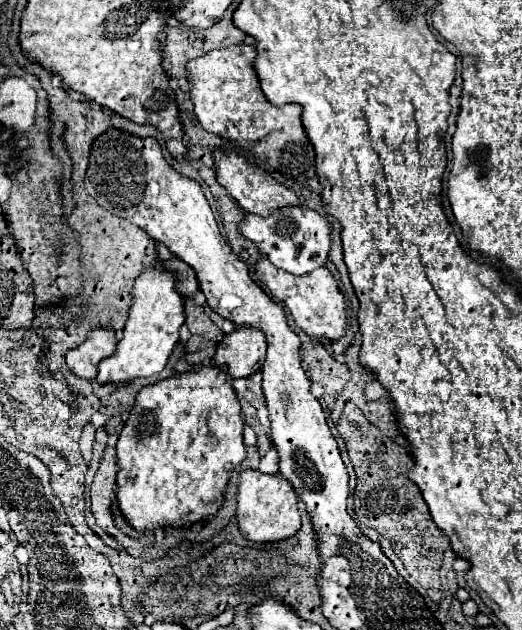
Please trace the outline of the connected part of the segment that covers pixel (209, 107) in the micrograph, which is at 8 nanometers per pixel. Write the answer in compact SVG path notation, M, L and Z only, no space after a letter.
M234 44L210 50L188 62L192 84L190 100L206 132L212 132L236 148L248 150L270 170L294 182L306 182L316 176L316 152L302 126L302 106L274 106L266 100L254 68L256 46Z

